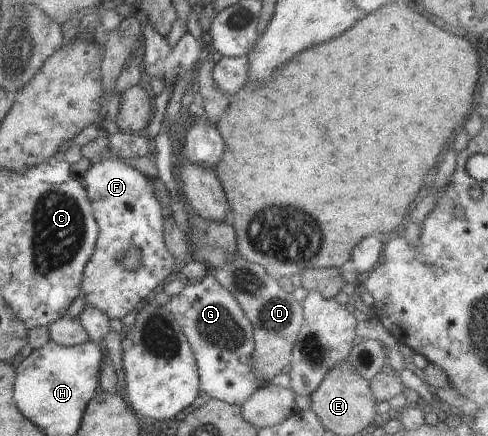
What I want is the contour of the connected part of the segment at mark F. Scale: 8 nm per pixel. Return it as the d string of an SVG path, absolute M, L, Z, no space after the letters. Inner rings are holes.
M109 157L95 165L90 165L80 180L90 198L91 208L100 228L95 250L84 268L84 280L80 286L80 292L85 294L85 307L98 308L108 316L109 320L110 318L122 319L162 289L165 278L173 272L174 256L167 250L164 243L168 212L155 194L150 179L131 166L125 159ZM135 248L140 252L140 257L136 267L128 269L122 260Z

